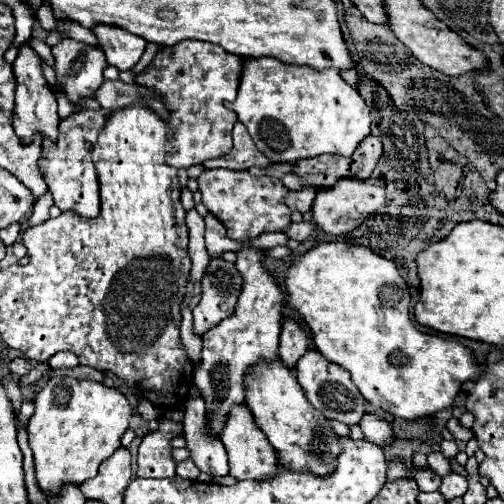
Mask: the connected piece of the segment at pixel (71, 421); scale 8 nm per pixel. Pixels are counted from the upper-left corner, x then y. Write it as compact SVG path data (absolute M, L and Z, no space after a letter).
M50 378L34 400L36 412L28 424L28 442L34 452L36 480L46 496L58 496L64 484L82 484L96 476L102 460L120 448L132 406L126 396L100 382Z

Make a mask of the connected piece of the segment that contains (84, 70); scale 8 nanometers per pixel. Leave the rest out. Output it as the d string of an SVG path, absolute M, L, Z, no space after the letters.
M66 38L52 46L52 56L56 60L56 86L66 94L70 104L78 108L80 100L92 98L104 82L102 72L108 66L104 52Z

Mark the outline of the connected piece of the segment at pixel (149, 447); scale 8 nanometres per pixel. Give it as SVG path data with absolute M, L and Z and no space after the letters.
M160 420L160 430L142 438L138 448L138 470L142 478L168 478L176 474L176 462L172 460L170 440L180 436L182 424L172 420Z

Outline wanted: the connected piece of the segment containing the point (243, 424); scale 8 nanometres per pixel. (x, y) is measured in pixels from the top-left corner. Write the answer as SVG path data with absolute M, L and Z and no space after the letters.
M246 406L232 408L228 416L228 424L222 432L222 444L226 446L228 458L230 458L230 476L236 480L268 480L276 476L276 452L272 452L272 444L268 444L268 438L260 428L256 428L256 422L252 416L248 416Z

